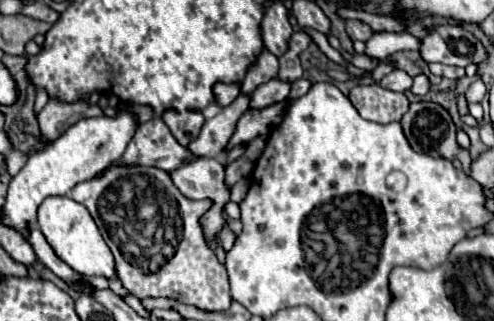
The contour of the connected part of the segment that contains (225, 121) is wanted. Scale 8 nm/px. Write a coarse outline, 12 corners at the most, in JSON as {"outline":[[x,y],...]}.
{"outline":[[237,96],[189,144],[195,156],[217,158],[249,108]]}

